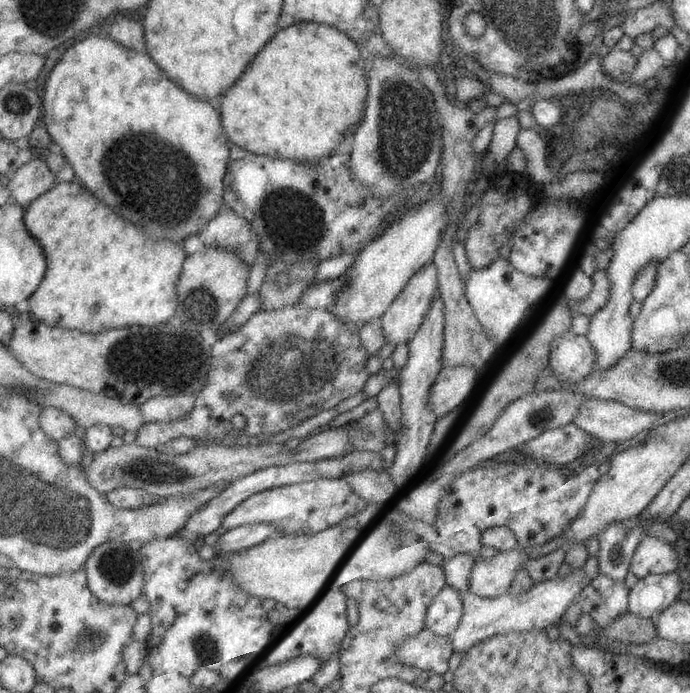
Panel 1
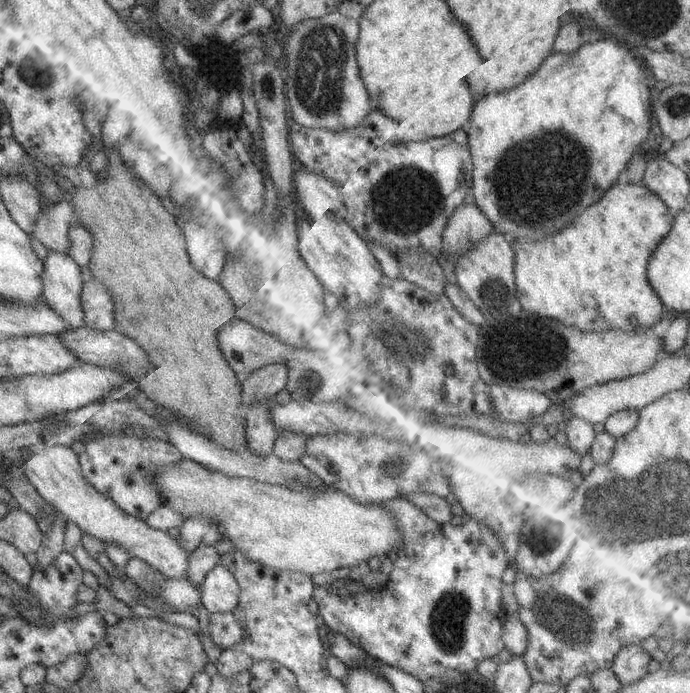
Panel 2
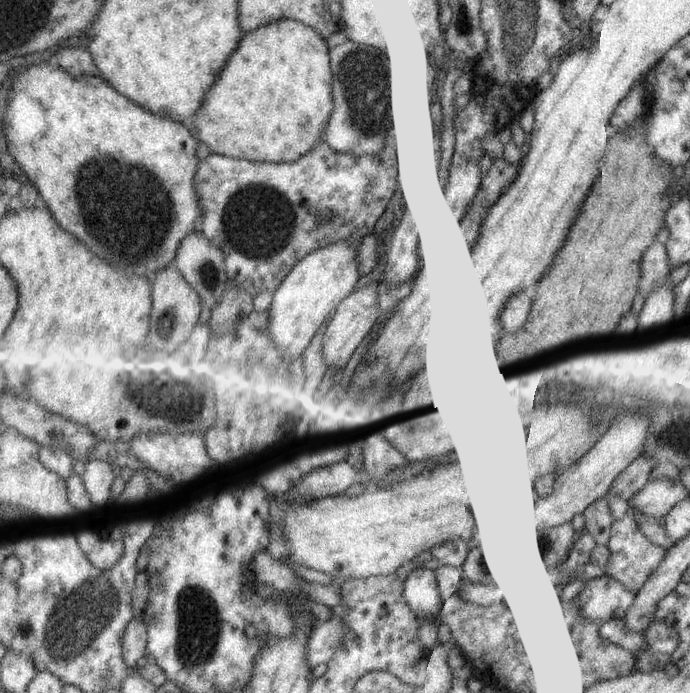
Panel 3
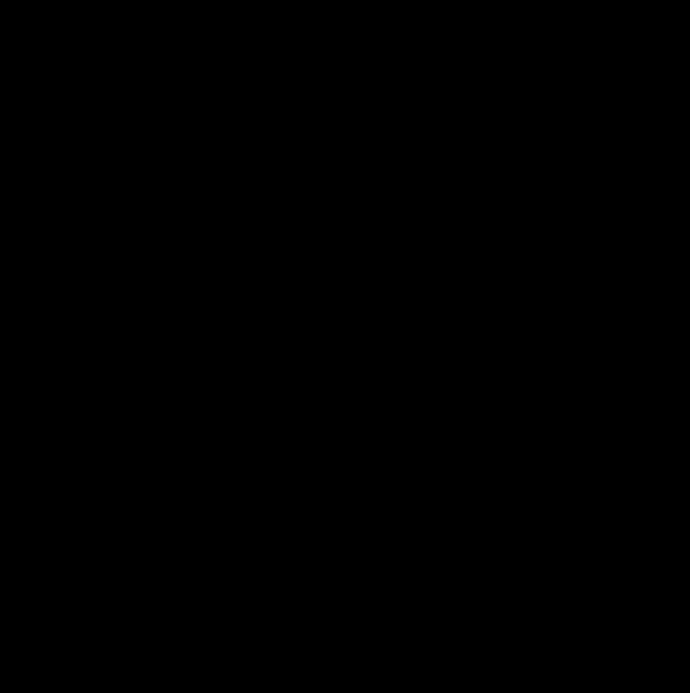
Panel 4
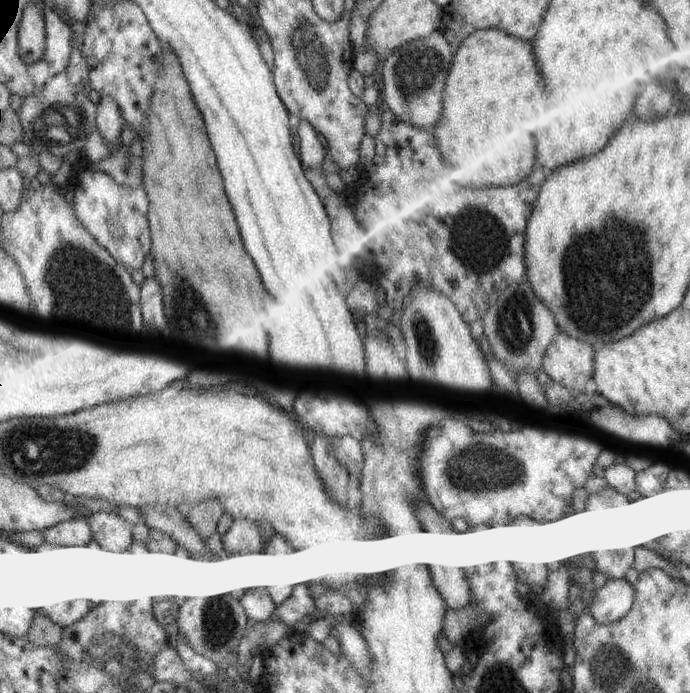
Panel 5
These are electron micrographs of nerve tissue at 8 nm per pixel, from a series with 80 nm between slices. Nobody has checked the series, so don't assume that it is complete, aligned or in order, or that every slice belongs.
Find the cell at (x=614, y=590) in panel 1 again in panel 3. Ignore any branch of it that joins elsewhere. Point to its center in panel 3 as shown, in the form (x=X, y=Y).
(x=632, y=556)

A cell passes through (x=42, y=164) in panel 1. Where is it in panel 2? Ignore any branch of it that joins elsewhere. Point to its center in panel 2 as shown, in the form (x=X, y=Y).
(x=667, y=183)

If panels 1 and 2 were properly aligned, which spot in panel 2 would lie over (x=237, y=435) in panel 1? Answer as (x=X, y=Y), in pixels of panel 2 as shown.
(x=449, y=413)

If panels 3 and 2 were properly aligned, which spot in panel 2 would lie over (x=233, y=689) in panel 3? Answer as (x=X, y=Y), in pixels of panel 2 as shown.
(x=413, y=682)

